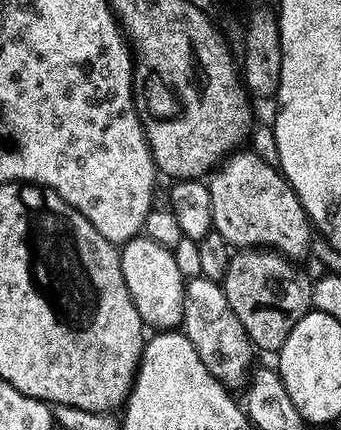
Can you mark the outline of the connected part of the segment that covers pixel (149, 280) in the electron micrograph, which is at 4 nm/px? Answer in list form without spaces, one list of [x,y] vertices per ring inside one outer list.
[[[143,235],[130,238],[120,249],[126,291],[130,291],[130,299],[134,299],[134,307],[138,307],[145,326],[156,331],[175,330],[182,322],[186,273],[180,270],[176,255],[173,250],[162,247],[162,243],[154,243],[154,239]]]

